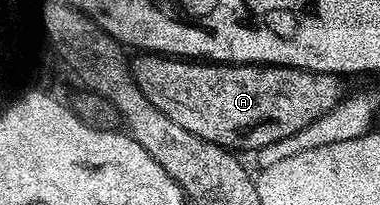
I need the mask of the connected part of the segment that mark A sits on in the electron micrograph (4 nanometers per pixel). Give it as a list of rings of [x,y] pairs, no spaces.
[[[152,52],[142,53],[141,58],[134,57],[131,65],[133,67],[133,79],[137,81],[137,86],[143,92],[146,102],[155,104],[155,108],[159,108],[159,112],[163,112],[163,116],[171,116],[171,120],[175,120],[175,124],[179,124],[179,128],[187,128],[187,132],[191,132],[195,136],[199,136],[208,142],[214,142],[223,147],[228,147],[234,152],[242,152],[241,150],[250,150],[256,152],[264,146],[275,144],[276,141],[284,140],[289,136],[299,132],[315,124],[316,121],[323,116],[327,116],[347,97],[345,91],[346,79],[340,74],[328,74],[327,72],[315,72],[314,70],[300,70],[294,66],[239,66],[236,64],[214,64],[204,60],[182,60],[176,56],[166,56],[163,54],[154,54]]]

